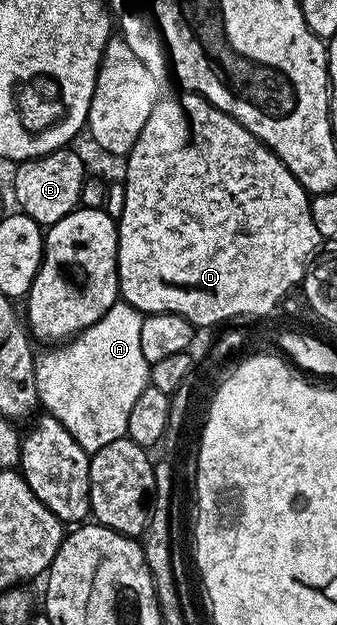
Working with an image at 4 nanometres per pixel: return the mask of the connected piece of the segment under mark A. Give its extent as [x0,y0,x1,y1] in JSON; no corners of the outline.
[36,299,150,455]

